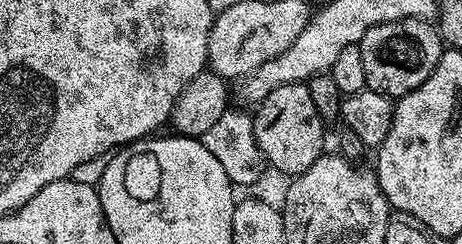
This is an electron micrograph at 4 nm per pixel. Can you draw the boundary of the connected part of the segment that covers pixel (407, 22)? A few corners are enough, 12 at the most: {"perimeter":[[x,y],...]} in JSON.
{"perimeter":[[410,17],[359,40],[366,88],[398,99],[433,75],[445,42]]}

